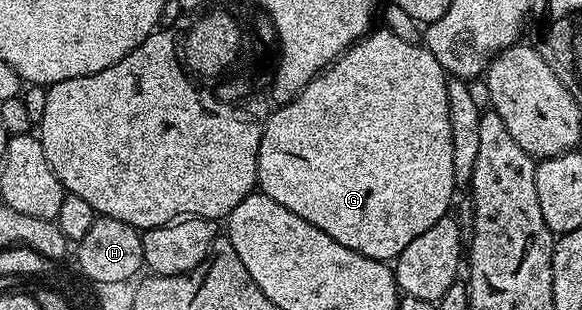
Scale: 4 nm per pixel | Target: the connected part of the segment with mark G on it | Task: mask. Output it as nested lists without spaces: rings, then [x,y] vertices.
[[[373,29],[363,35],[356,43],[352,43],[338,58],[320,74],[314,76],[310,85],[302,89],[288,103],[281,103],[264,120],[264,132],[258,149],[258,173],[256,182],[259,190],[270,196],[279,205],[285,206],[290,213],[296,213],[310,225],[326,233],[339,245],[356,250],[368,258],[383,261],[395,260],[396,256],[414,241],[421,233],[426,233],[430,225],[445,218],[449,214],[448,206],[452,203],[452,190],[458,187],[454,177],[454,149],[450,137],[450,105],[448,104],[448,80],[443,65],[420,43],[402,41],[402,37],[394,37],[387,29]]]

